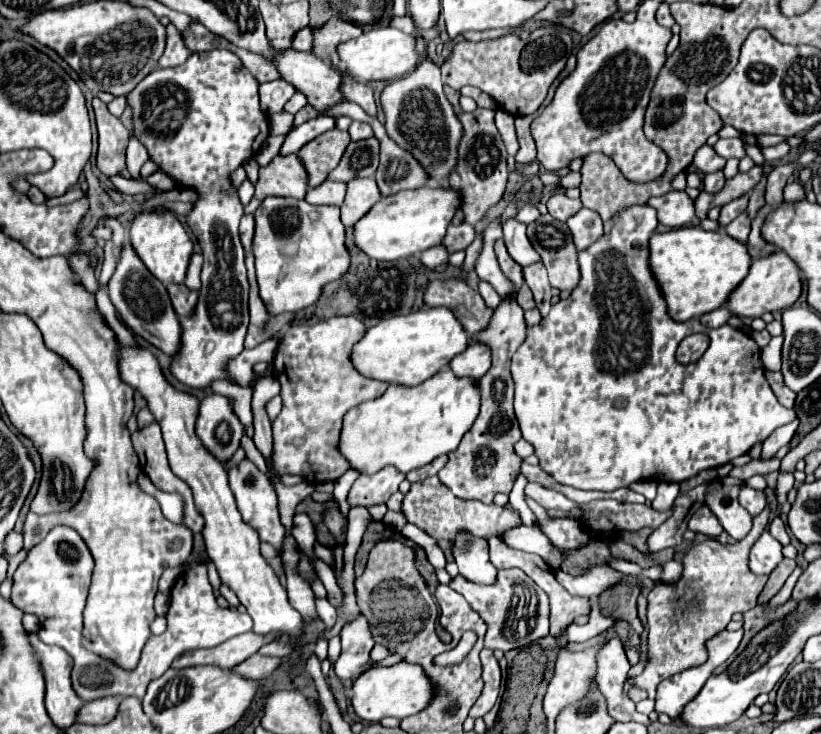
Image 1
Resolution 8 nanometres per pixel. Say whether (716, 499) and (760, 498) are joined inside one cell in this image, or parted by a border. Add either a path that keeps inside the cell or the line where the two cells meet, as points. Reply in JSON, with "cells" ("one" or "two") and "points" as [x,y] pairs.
{"cells":"two","points":[[744,483],[739,492],[739,502],[754,517]]}

